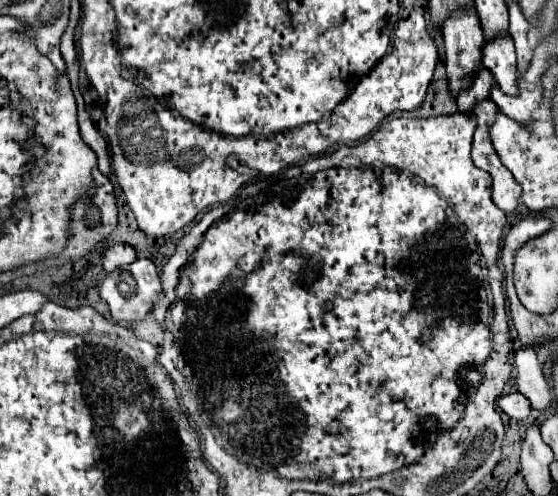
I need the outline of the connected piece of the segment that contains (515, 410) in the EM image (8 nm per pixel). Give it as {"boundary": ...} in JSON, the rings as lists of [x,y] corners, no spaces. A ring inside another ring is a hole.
{"boundary":[[[519,391],[503,395],[499,399],[499,407],[503,409],[505,415],[509,415],[511,419],[517,419],[517,421],[525,421],[529,417],[529,413],[531,413],[529,401]]]}

